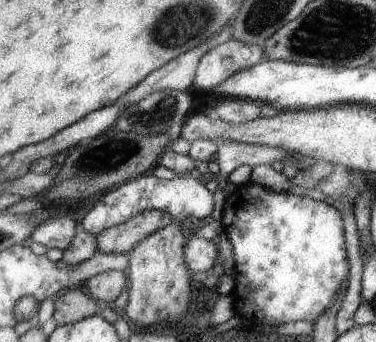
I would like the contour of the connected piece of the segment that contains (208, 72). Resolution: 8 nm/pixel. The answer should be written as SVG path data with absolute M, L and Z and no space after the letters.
M227 39L209 49L196 70L193 90L209 92L229 75L251 68L265 60L262 45L252 45L237 39Z

